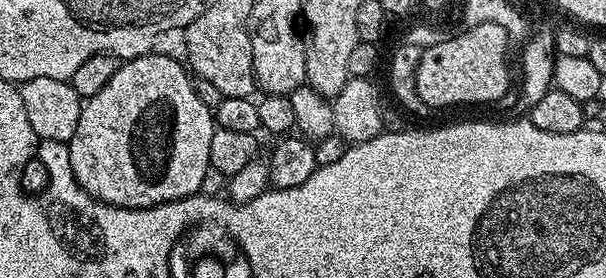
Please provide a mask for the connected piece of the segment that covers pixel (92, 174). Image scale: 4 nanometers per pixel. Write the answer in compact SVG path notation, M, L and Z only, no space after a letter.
M149 52L140 58L129 58L123 64L117 65L114 76L110 76L106 88L102 88L102 92L98 92L93 98L87 99L81 105L78 128L74 128L74 136L66 144L66 156L70 160L70 168L74 172L80 187L90 196L94 196L100 202L105 202L111 206L137 210L138 208L157 206L174 200L190 198L205 189L203 187L204 177L210 174L208 165L210 160L210 140L214 140L214 132L218 129L213 107L202 104L202 100L198 100L198 96L192 87L192 78L183 61L180 61L181 63L175 62L168 54L156 53Z

